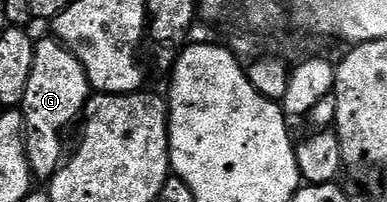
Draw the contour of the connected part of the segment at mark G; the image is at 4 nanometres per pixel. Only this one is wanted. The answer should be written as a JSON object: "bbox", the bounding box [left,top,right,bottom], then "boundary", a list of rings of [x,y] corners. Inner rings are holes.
{"bbox":[22,38,90,181],"boundary":[[[42,38],[36,40],[34,50],[34,66],[30,66],[30,82],[26,82],[26,94],[22,111],[24,113],[24,145],[26,158],[30,162],[30,170],[37,181],[51,181],[52,175],[57,172],[66,159],[64,152],[64,127],[81,119],[82,113],[90,99],[90,89],[86,70],[82,70],[82,62],[70,54],[70,50],[55,38]]]}

